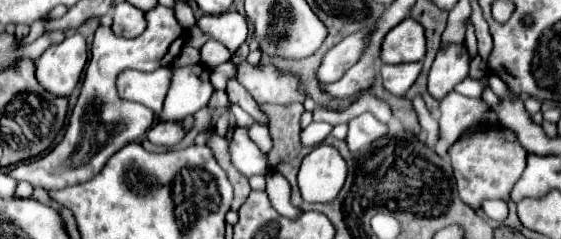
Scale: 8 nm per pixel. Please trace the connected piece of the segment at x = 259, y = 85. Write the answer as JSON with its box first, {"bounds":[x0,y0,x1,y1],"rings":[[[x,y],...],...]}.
{"bounds":[237,62,305,104],"rings":[[[243,62],[237,68],[237,80],[249,88],[257,104],[289,104],[303,102],[305,94],[299,88],[297,76],[281,72],[275,66],[249,66]]]}

